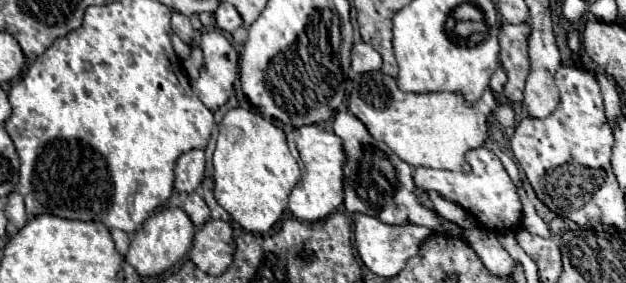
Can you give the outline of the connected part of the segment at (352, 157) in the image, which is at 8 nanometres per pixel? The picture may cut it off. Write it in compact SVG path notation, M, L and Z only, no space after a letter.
M337 110L333 118L333 132L343 140L343 148L347 154L343 166L347 212L369 214L385 224L419 224L431 230L437 224L445 222L435 210L429 210L419 202L417 188L413 184L413 168L403 162L389 146L385 146L385 142L375 140L357 116L347 110Z

